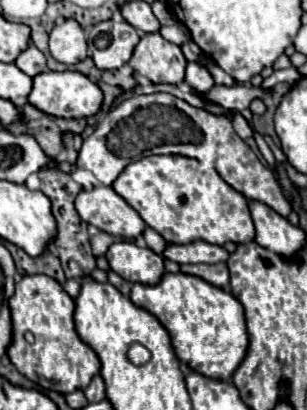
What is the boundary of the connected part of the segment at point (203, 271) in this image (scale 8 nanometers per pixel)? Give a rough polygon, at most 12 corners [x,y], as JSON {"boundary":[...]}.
{"boundary":[[182,264],[184,274],[198,276],[218,288],[230,284],[228,266]]}

